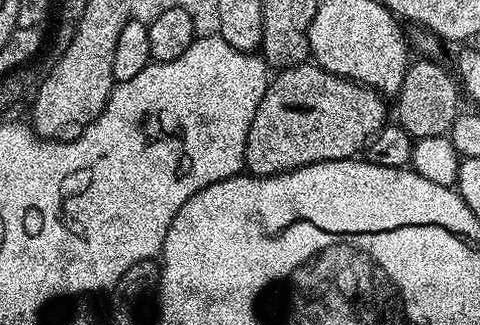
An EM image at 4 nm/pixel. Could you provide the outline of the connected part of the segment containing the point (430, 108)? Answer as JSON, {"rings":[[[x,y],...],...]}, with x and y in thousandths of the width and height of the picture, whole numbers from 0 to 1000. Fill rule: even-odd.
{"rings":[[[867,182],[852,197],[833,283],[823,289],[827,375],[865,431],[927,418],[944,372],[963,345],[963,286],[954,249],[908,182]]]}

